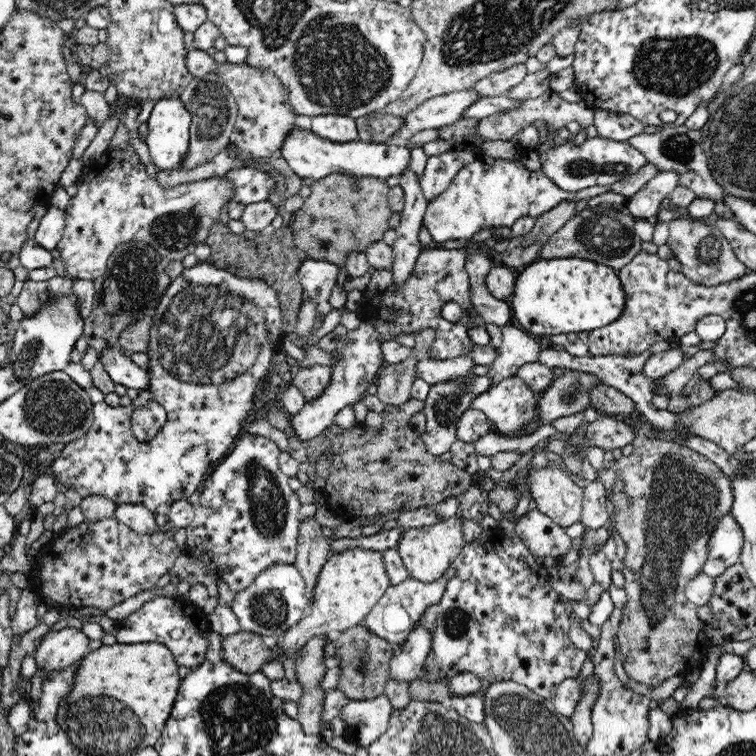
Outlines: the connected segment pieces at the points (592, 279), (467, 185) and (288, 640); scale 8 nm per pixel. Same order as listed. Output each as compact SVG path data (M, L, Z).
M580 258L538 259L517 271L515 288L508 303L511 315L521 328L545 341L550 334L591 331L614 322L624 310L624 291L617 271L604 264Z
M479 155L474 162L462 166L456 172L445 192L428 203L423 224L430 231L436 245L440 245L446 240L467 240L480 230L490 229L492 226L511 227L520 216L537 217L569 199L592 199L611 191L611 186L604 184L591 186L578 193L566 193L554 185L540 169L533 172L520 163Z
M354 548L331 554L316 578L308 611L291 629L277 638L277 643L286 652L296 652L315 636L333 636L360 625L390 585L381 552Z

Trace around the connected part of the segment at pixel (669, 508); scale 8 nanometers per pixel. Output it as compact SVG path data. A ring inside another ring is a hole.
M644 416L632 420L628 426L635 431L631 443L633 454L614 462L616 481L610 496L616 529L626 544L622 572L627 601L620 609L622 616L616 638L628 677L642 686L656 688L675 674L688 674L694 668L700 668L707 658L710 638L705 632L706 624L700 621L697 606L686 597L685 586L703 572L712 532L723 516L731 514L734 495L731 480L724 476L718 465L678 440L664 439Z

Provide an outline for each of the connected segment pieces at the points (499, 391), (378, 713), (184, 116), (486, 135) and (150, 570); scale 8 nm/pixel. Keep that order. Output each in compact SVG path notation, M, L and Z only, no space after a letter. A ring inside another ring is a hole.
M512 376L500 380L483 394L476 395L471 408L484 413L498 435L512 438L529 433L537 427L540 420L540 407L538 407L540 398L542 398L541 394L530 390L520 377Z
M382 694L368 701L350 700L339 716L348 722L344 737L358 747L372 744L388 728L392 703Z
M179 98L155 101L147 120L148 135L145 143L151 162L164 170L180 169L188 150L191 114Z
M550 90L548 93L541 94L536 98L522 100L518 106L514 106L514 108L510 108L506 112L494 112L494 114L490 114L486 118L480 118L476 128L474 128L474 137L482 137L484 140L510 140L514 134L518 134L526 126L532 126L536 120L550 122L555 128L554 134L556 135L558 128L566 126L572 120L579 122L583 128L592 126L594 124L595 112L596 109L584 100L568 102L559 93Z
M84 517L80 524L73 528L67 526L54 534L44 546L34 551L27 579L32 589L36 589L38 604L44 604L48 610L54 609L58 612L90 607L104 612L124 602L126 598L136 596L142 590L155 588L158 579L171 570L182 548L178 547L172 533L164 529L151 534L138 534L116 517L100 518L94 522Z

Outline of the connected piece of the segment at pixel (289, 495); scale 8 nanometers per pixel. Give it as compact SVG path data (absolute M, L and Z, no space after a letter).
M251 433L242 436L232 452L220 460L202 482L199 500L193 504L195 517L185 527L187 538L183 550L204 562L235 593L247 589L270 565L292 565L296 558L302 503L294 490L290 489L289 477L280 471L280 454L279 447L268 438Z

